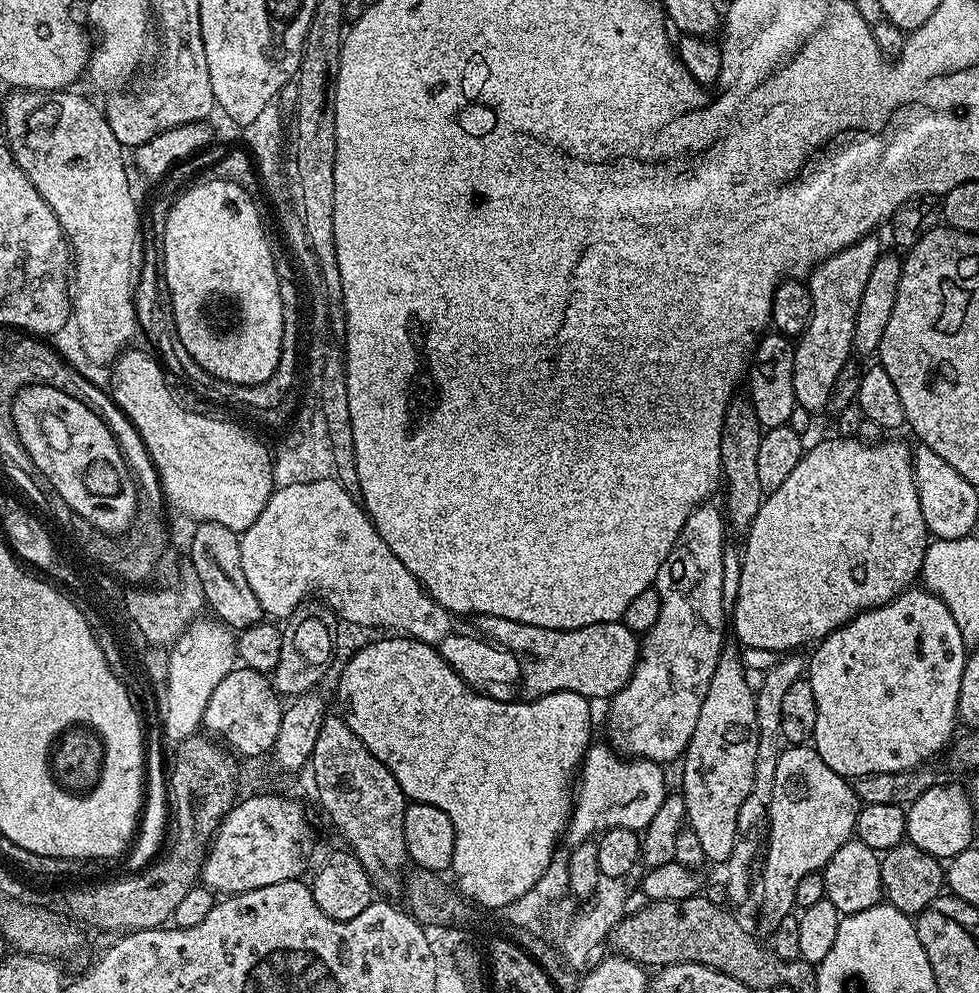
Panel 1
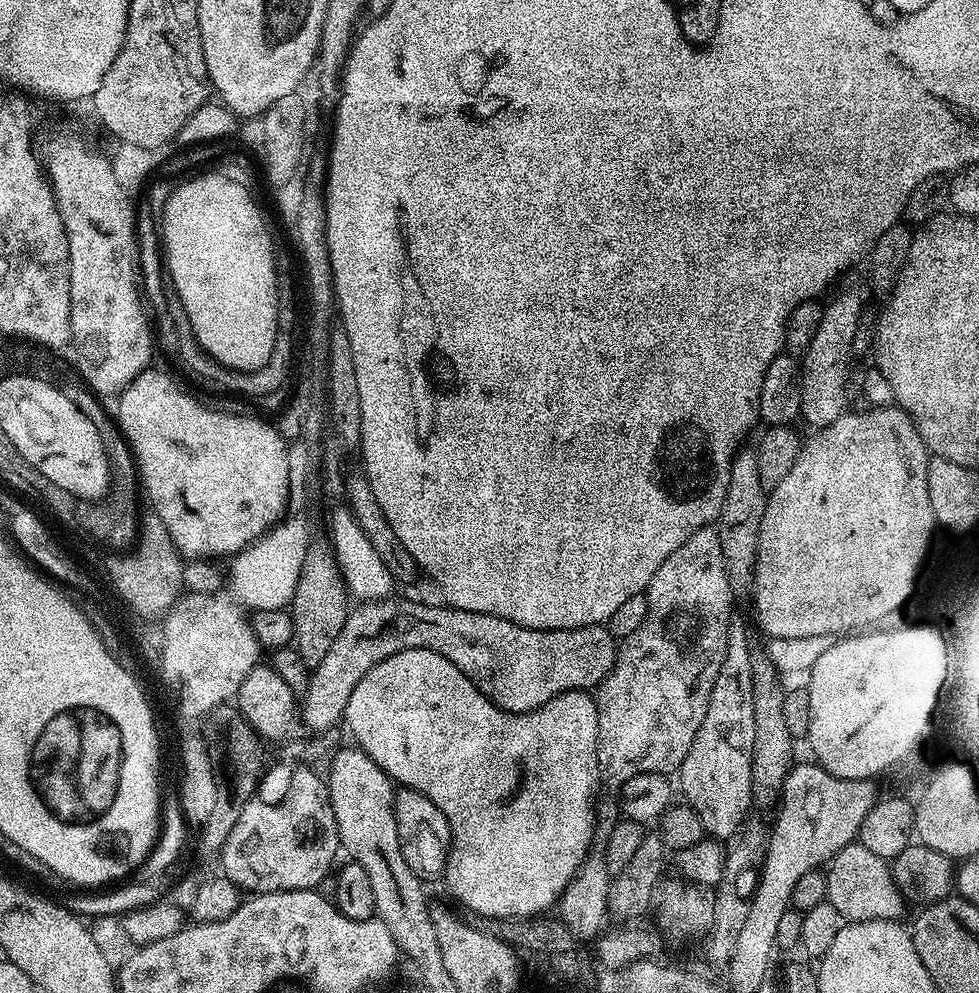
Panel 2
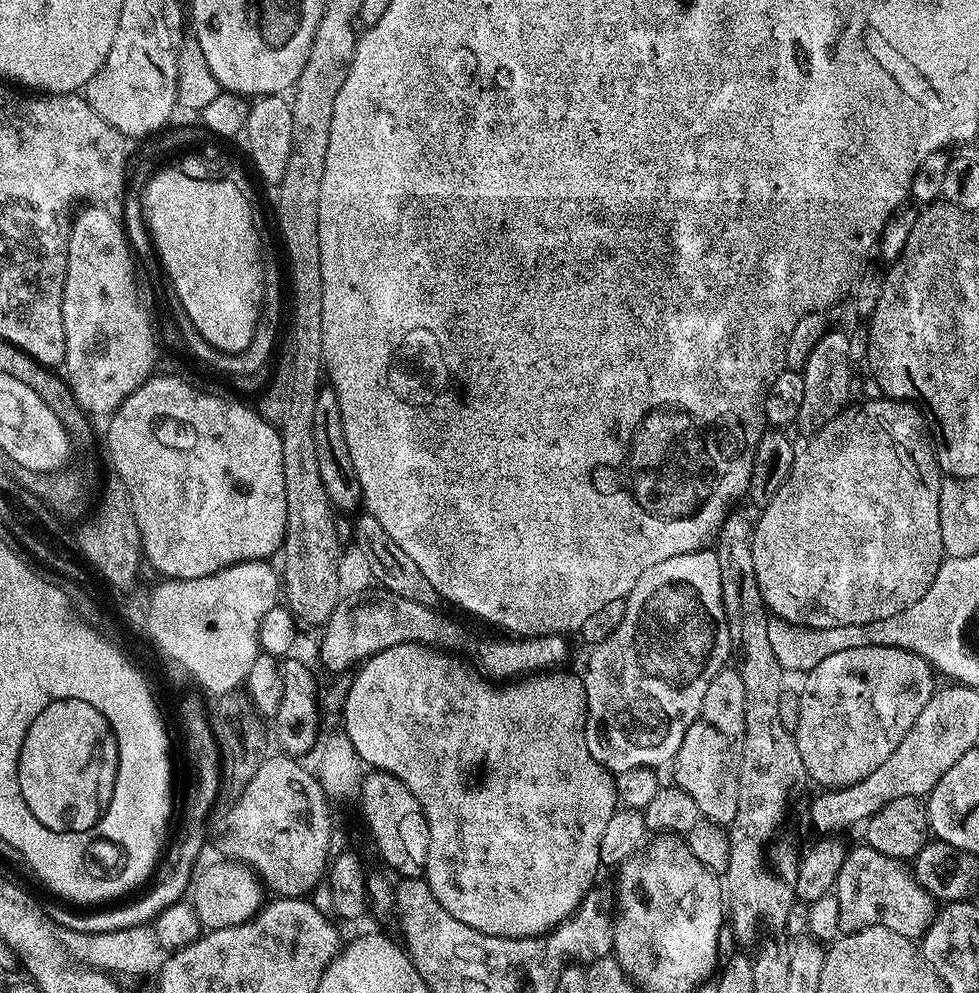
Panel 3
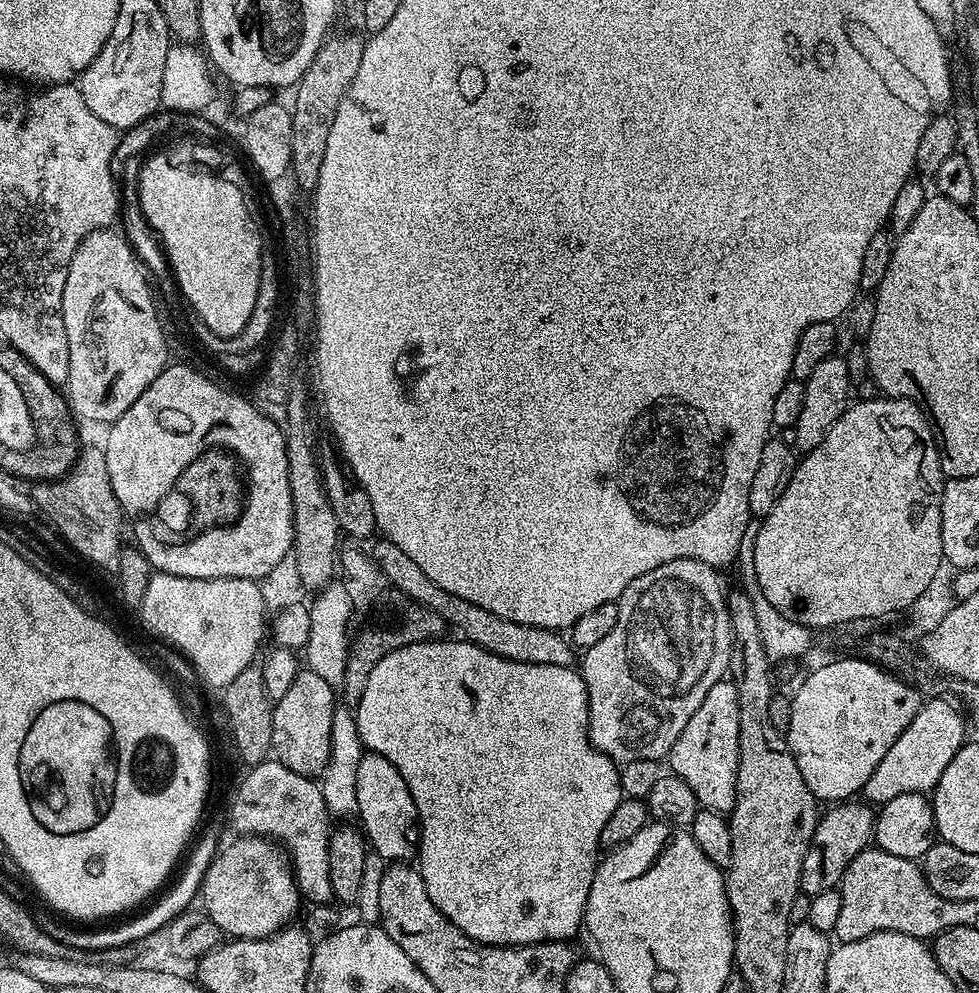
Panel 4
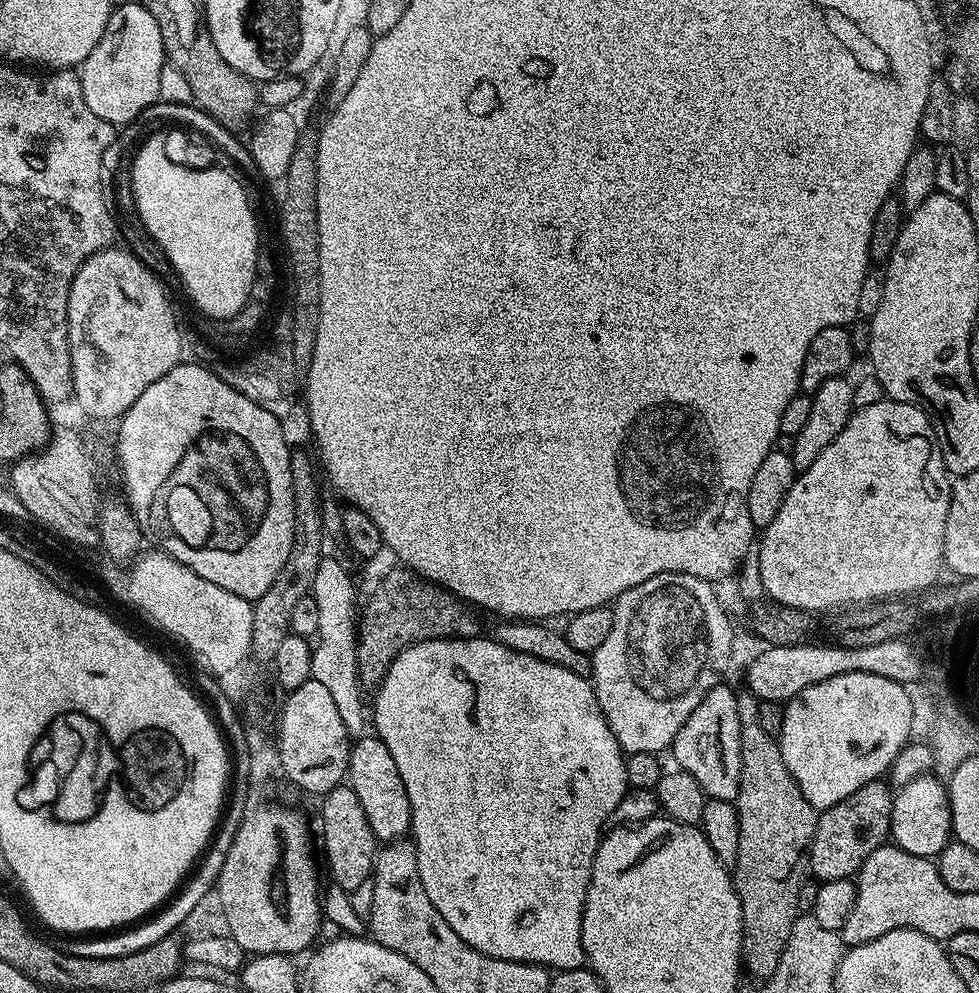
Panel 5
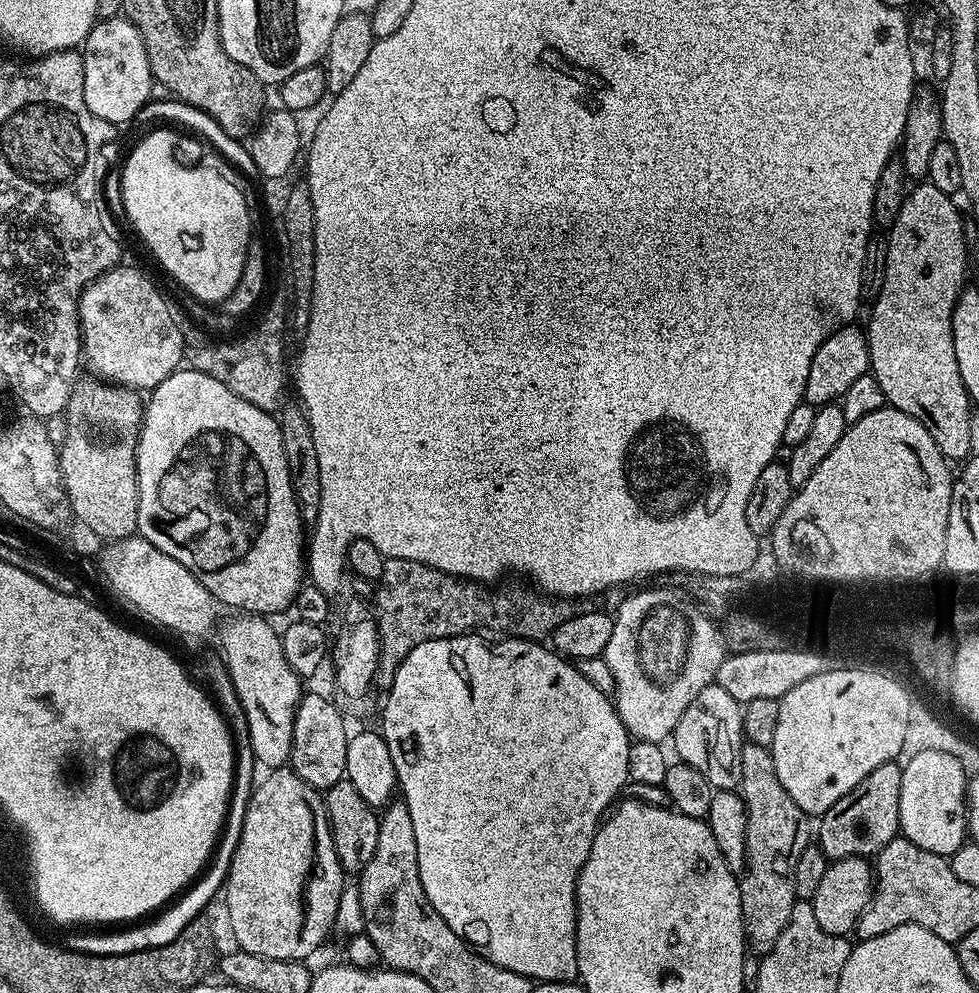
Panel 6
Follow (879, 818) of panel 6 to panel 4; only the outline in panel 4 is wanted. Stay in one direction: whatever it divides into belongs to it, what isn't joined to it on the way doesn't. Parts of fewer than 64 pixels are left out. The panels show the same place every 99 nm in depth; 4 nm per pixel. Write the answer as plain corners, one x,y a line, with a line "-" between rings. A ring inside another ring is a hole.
840,802
828,813
821,815
816,822
812,841
808,843
806,858
802,862
800,891
805,896
814,897
823,892
831,892
839,885
844,871
854,862
859,852
863,852
874,840
876,818
873,809
867,803

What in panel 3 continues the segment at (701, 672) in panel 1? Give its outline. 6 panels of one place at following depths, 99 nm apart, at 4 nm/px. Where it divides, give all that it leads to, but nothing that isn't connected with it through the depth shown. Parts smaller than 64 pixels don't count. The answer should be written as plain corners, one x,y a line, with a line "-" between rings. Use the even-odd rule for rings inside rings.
700,548
690,554
674,554
674,558
666,558
666,562
658,562
650,566
634,582
630,594
626,597
626,618
622,618
622,626
610,634
602,643
595,645
588,656
588,669
582,672
584,689
586,690
586,750
597,762
613,774
619,774
635,768
651,768
660,770
660,767
671,765
678,754
678,746
682,746
682,738
686,730
698,718
702,710
702,698
706,698
706,689
710,682
714,682
714,674
718,674
729,663
732,643
730,634
726,630
726,614
722,606
722,578
718,578
718,558
715,551

